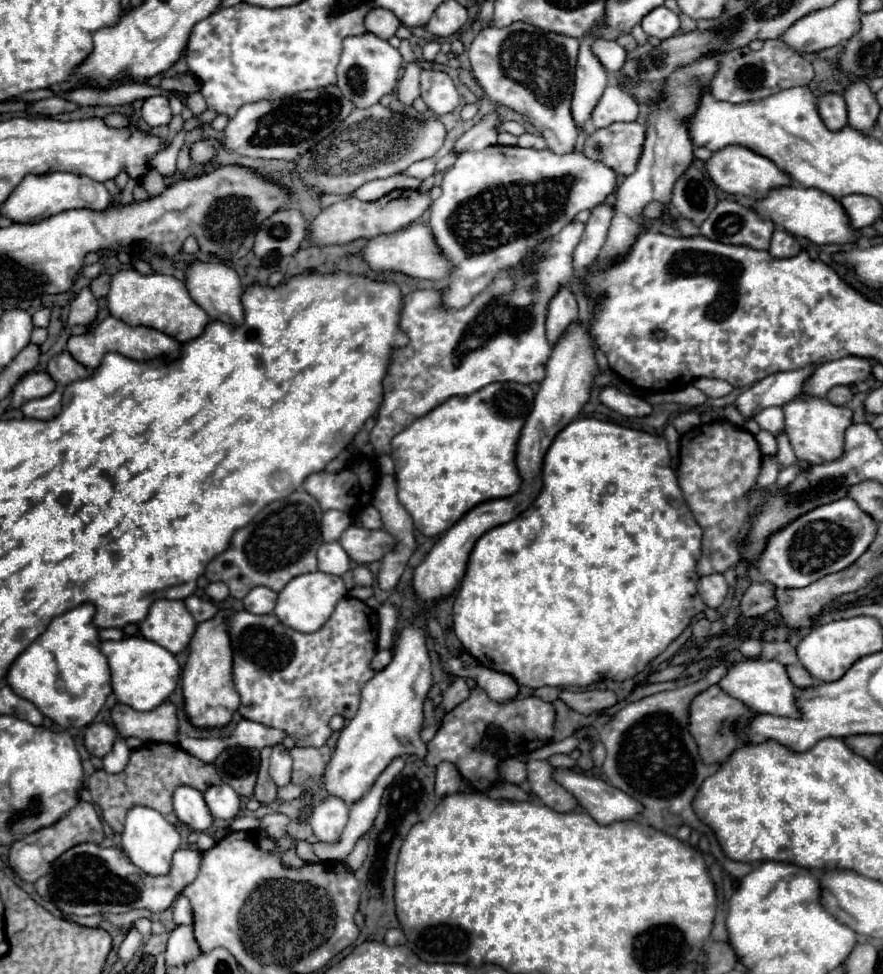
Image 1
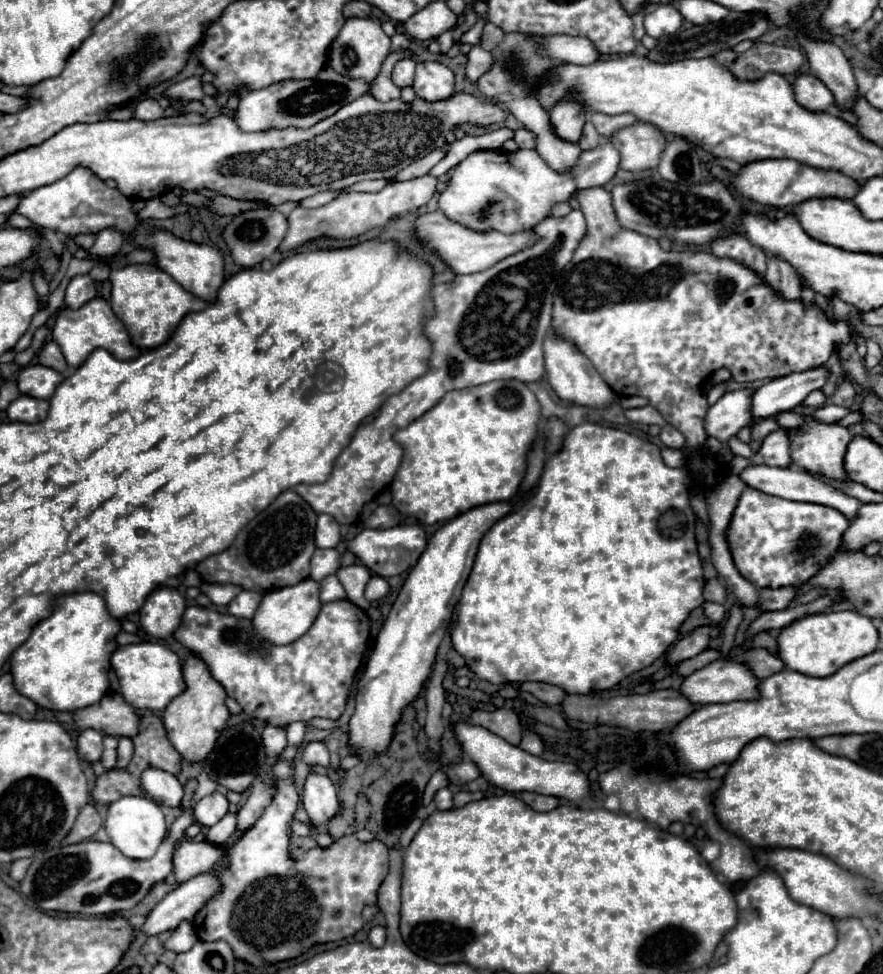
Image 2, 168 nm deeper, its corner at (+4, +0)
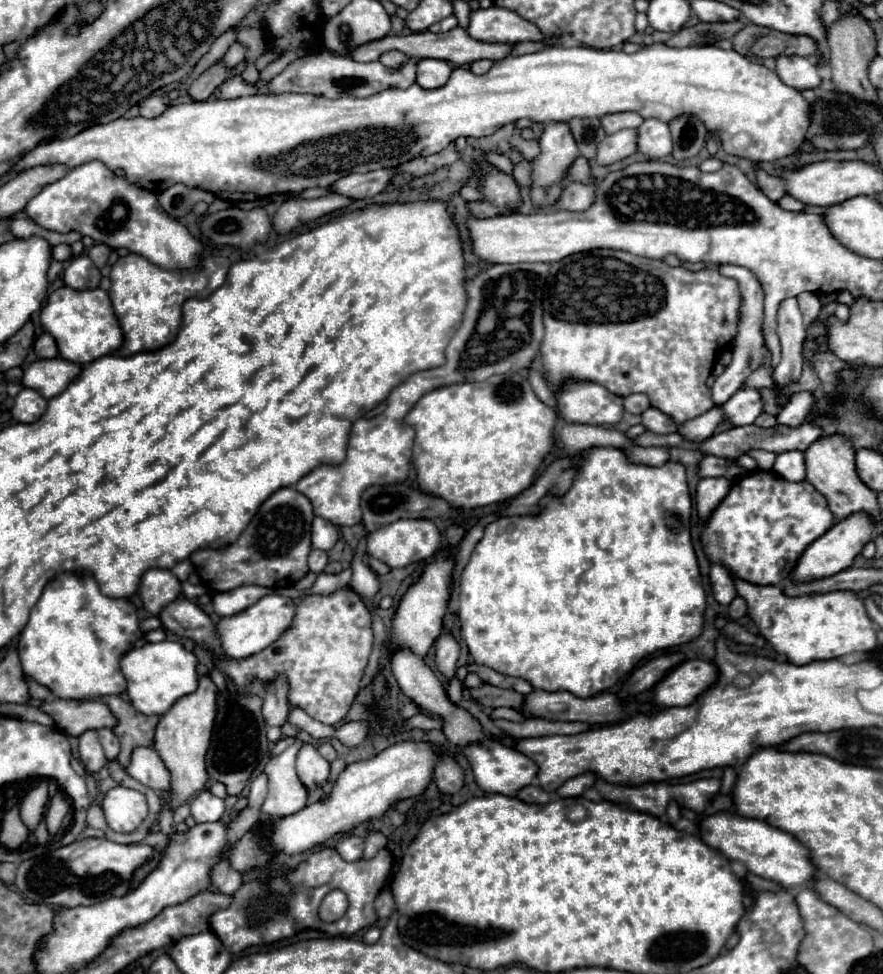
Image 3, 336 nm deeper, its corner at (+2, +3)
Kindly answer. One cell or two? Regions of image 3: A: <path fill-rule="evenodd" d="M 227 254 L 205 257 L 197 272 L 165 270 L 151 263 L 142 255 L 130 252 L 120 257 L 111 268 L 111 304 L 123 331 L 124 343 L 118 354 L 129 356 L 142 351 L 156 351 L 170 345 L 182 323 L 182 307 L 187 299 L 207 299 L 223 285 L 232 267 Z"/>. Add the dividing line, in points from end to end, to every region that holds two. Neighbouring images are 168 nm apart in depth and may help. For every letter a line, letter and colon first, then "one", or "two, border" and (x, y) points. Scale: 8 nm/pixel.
A: one

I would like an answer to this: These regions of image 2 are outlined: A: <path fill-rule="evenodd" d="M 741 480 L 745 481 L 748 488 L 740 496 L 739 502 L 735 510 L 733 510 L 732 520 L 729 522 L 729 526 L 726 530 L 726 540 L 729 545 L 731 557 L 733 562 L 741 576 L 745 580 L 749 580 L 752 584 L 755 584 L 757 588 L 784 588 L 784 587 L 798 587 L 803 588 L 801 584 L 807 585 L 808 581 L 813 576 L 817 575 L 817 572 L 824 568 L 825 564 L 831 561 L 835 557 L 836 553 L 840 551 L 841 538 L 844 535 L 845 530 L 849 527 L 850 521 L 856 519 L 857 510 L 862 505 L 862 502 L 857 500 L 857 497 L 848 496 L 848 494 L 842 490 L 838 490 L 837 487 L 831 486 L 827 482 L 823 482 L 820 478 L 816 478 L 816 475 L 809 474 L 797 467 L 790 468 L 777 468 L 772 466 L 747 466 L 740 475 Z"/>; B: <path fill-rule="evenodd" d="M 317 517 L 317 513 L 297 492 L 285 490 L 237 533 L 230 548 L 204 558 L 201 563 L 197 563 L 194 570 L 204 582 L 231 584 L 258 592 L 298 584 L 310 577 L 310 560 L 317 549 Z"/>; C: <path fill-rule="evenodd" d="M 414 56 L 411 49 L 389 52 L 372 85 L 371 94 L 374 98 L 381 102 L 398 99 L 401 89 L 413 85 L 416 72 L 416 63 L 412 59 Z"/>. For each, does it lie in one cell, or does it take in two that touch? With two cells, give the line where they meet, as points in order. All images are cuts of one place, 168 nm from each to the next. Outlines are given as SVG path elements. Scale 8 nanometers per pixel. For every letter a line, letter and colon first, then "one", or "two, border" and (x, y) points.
A: two, border (748, 487), (755, 487), (764, 493), (786, 499), (829, 505), (838, 509), (850, 520)
B: one
C: two, border (411, 59), (400, 59), (392, 67), (390, 79), (400, 89)

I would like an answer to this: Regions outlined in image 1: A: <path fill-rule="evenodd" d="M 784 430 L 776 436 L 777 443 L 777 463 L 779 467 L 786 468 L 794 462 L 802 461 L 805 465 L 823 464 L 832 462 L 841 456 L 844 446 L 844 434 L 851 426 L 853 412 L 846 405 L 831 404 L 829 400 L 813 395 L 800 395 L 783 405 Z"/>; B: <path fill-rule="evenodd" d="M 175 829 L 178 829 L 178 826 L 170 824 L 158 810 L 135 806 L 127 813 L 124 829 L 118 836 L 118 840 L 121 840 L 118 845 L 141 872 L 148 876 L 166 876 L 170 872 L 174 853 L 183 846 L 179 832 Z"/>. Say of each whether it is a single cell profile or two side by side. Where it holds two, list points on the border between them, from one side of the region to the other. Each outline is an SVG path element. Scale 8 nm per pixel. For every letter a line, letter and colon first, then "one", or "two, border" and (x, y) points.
A: two, border (784, 428), (792, 452), (798, 460)
B: one

